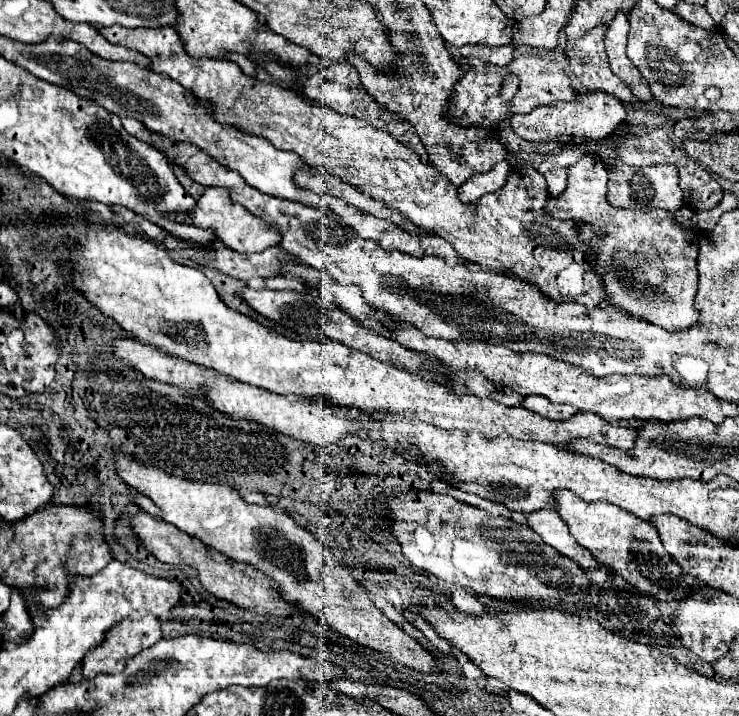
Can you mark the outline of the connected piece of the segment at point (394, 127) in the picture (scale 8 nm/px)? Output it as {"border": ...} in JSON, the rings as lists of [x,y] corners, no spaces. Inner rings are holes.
{"border":[[[334,63],[334,65],[322,68],[318,73],[310,75],[304,81],[304,95],[308,95],[310,99],[316,99],[320,103],[324,101],[328,107],[334,107],[334,111],[340,113],[340,115],[352,115],[352,117],[358,117],[358,119],[368,121],[376,129],[382,129],[382,131],[390,133],[402,145],[406,145],[406,133],[410,133],[411,142],[406,147],[418,153],[424,163],[428,163],[428,153],[426,153],[425,148],[421,143],[416,144],[414,142],[414,139],[420,141],[420,137],[412,131],[412,125],[408,121],[404,121],[400,115],[390,113],[390,111],[384,111],[374,99],[370,99],[370,95],[366,93],[366,89],[362,87],[362,83],[358,79],[358,71],[350,63]]]}

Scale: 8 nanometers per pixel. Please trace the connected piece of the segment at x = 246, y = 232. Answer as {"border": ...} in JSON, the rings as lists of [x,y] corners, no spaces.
{"border":[[[210,187],[198,197],[196,207],[192,207],[188,213],[172,211],[172,215],[168,215],[168,217],[172,217],[172,221],[176,221],[176,223],[180,221],[180,223],[188,223],[194,227],[202,227],[202,229],[212,229],[214,237],[220,239],[228,249],[242,251],[242,253],[260,253],[272,245],[278,245],[278,241],[280,241],[280,233],[276,229],[272,229],[266,221],[262,221],[254,215],[248,215],[248,211],[244,207],[234,205],[228,199],[226,189]]]}

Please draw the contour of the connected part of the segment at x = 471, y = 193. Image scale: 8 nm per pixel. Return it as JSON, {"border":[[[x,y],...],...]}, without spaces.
{"border":[[[474,175],[472,179],[468,179],[462,187],[458,187],[458,195],[464,203],[468,201],[476,201],[480,199],[484,193],[484,175]]]}

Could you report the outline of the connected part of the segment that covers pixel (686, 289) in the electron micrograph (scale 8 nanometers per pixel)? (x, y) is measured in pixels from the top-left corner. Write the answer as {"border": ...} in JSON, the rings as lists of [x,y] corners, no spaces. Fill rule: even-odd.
{"border":[[[596,155],[582,157],[576,165],[568,167],[568,187],[556,197],[548,199],[548,215],[572,219],[580,225],[582,237],[596,249],[596,273],[604,277],[604,285],[608,289],[610,301],[616,307],[626,309],[630,315],[646,319],[654,325],[660,325],[666,331],[682,331],[696,323],[698,313],[694,309],[696,297],[696,259],[698,259],[698,233],[686,231],[676,225],[674,215],[664,209],[652,211],[636,211],[636,209],[616,209],[606,201],[604,179],[608,179],[608,171],[604,163]],[[594,233],[604,233],[604,239],[590,239]]]}

